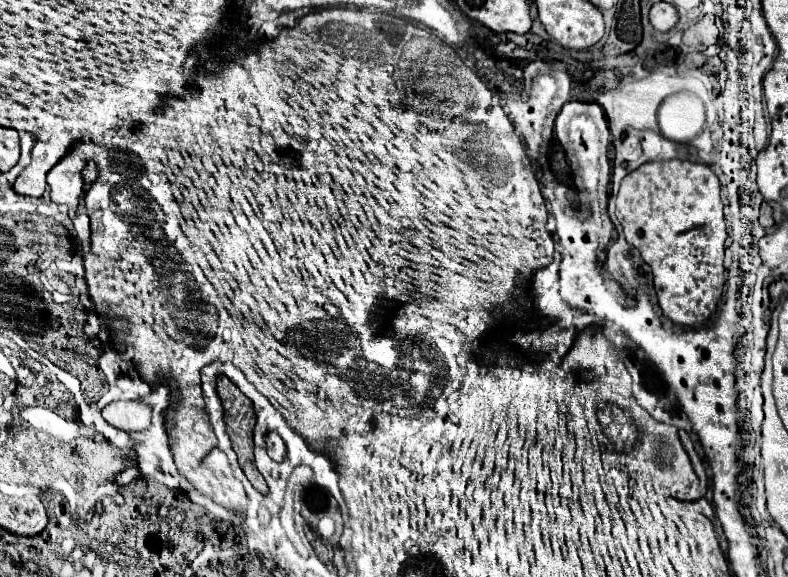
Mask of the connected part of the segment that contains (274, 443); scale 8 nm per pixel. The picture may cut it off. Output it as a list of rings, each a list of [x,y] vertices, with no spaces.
[[[268,432],[266,434],[266,446],[268,446],[268,456],[274,462],[282,462],[286,456],[286,444],[284,440],[276,434],[276,432]]]

